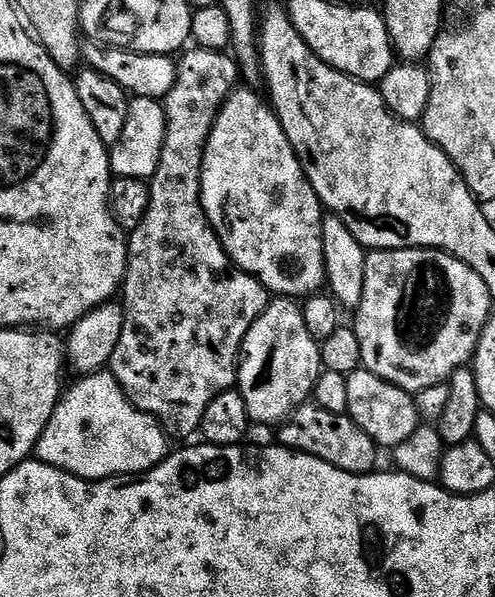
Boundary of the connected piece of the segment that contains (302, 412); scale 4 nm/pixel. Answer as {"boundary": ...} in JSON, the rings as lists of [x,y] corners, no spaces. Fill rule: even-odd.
{"boundary":[[[305,404],[300,406],[279,430],[279,445],[309,454],[318,460],[326,460],[326,464],[334,464],[334,468],[342,468],[342,472],[371,474],[377,469],[376,442],[370,436],[366,436],[366,432],[362,432],[362,428],[358,428],[358,424],[354,424],[354,420],[347,414],[326,412],[326,408],[321,406]]]}

